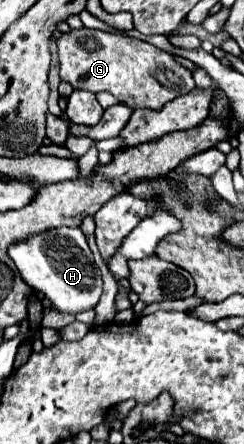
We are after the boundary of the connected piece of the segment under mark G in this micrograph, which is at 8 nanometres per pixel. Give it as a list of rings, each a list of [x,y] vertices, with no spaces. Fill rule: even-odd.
[[[78,29],[56,39],[60,55],[60,75],[74,89],[108,91],[130,109],[162,109],[168,101],[190,93],[196,85],[190,69],[182,67],[174,57],[150,43],[112,35],[98,29]]]

